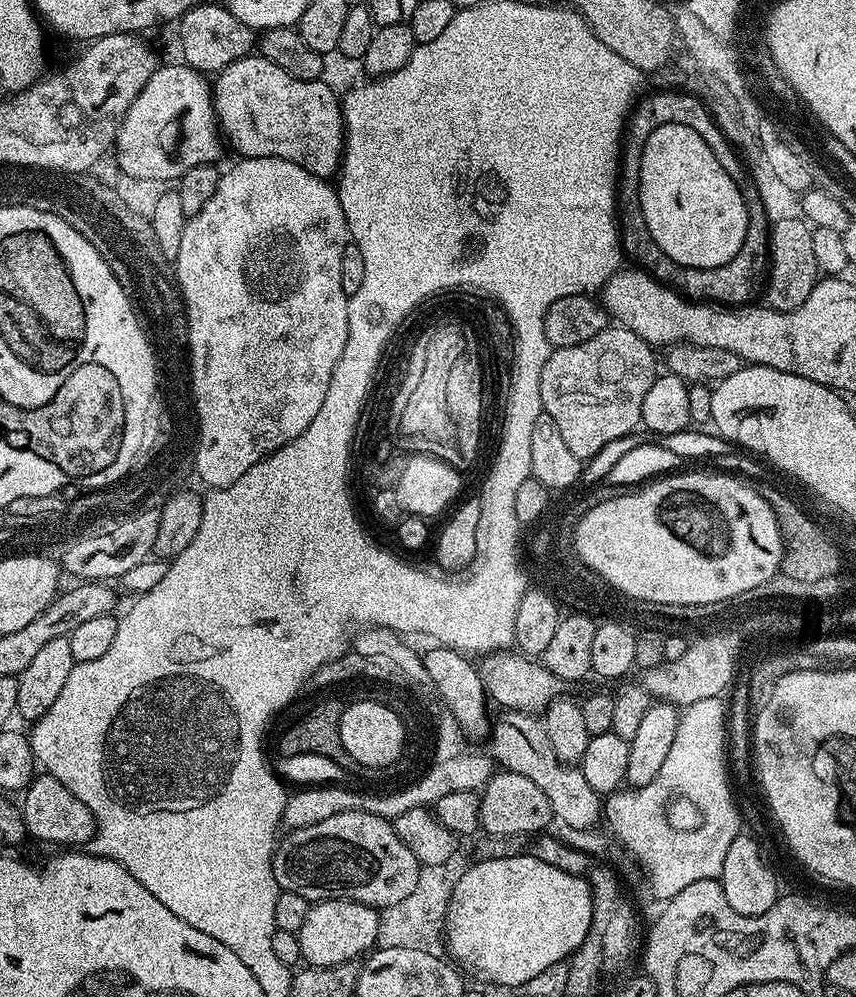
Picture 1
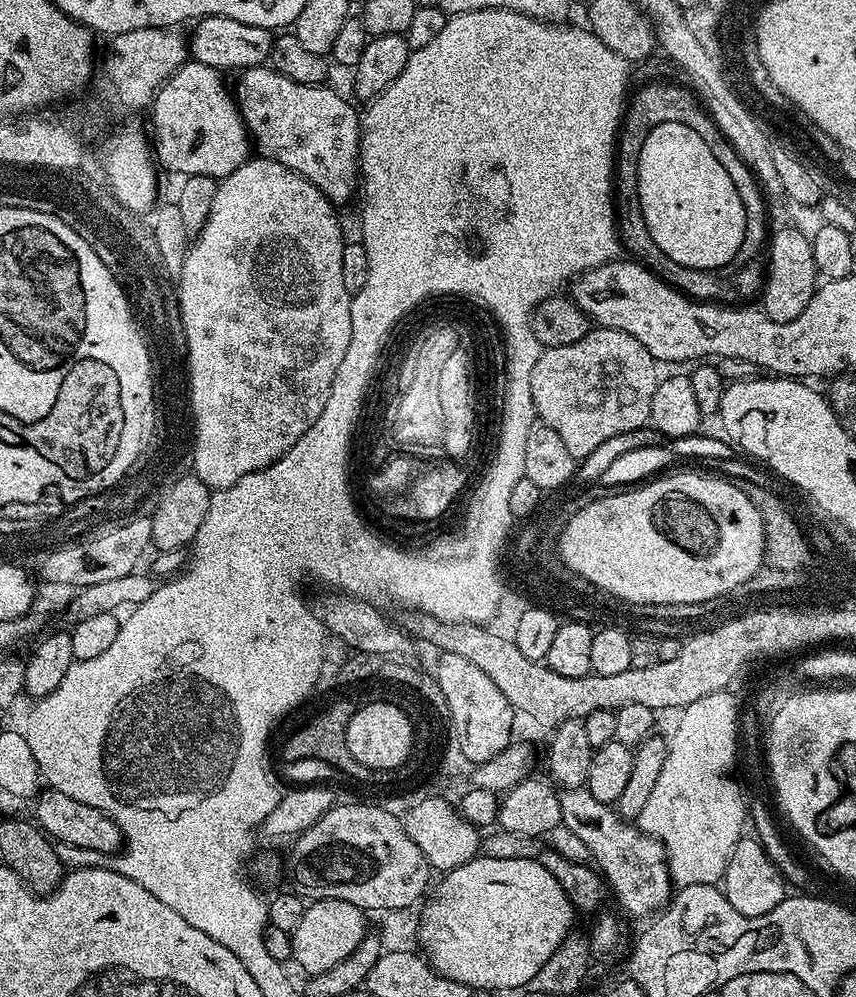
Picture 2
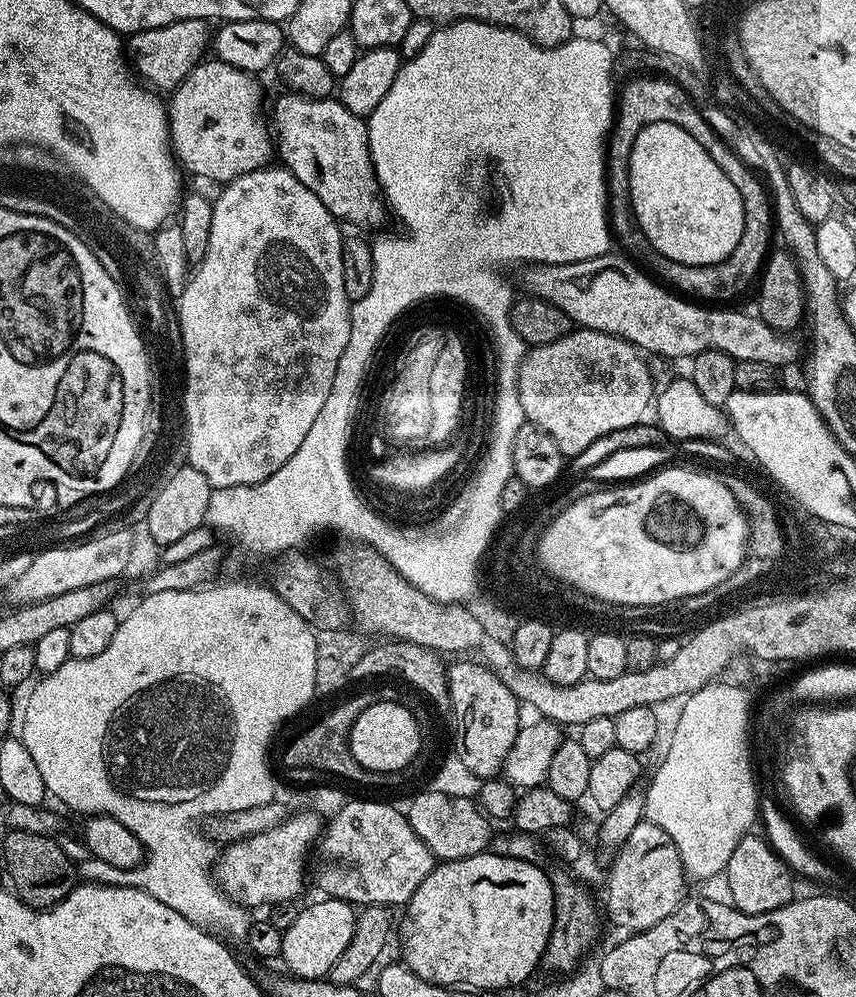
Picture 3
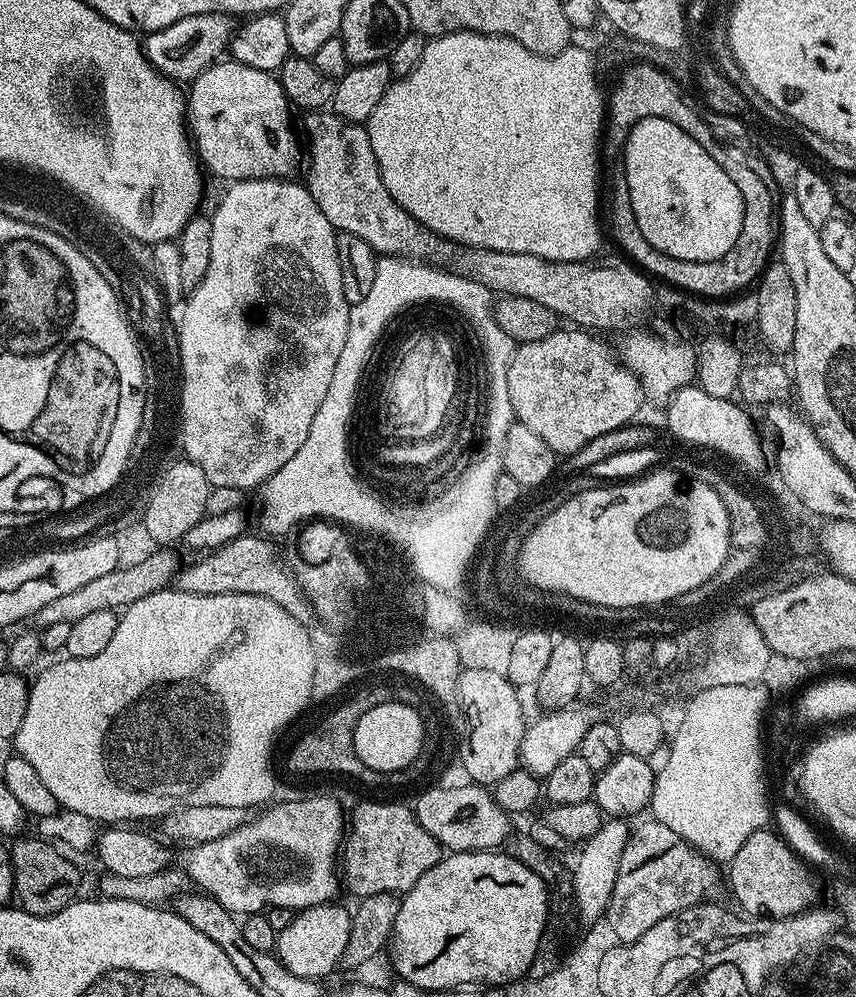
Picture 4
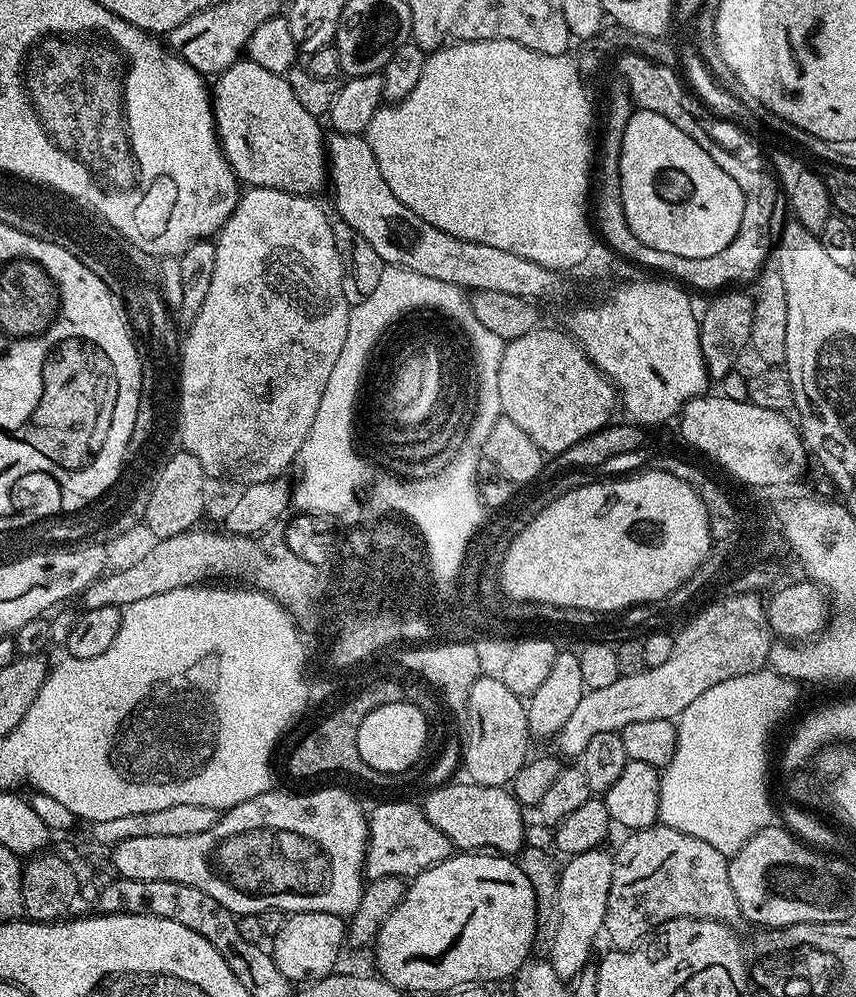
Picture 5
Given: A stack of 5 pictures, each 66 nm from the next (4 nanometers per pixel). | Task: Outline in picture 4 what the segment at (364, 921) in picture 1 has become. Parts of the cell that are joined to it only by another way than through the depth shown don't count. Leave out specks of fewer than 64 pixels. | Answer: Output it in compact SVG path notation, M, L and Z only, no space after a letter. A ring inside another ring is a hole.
M340 902L301 908L293 915L290 926L277 935L275 955L279 956L290 974L323 981L324 976L341 967L342 950L346 950L346 942L350 939L351 921L351 911L347 907L344 909Z

